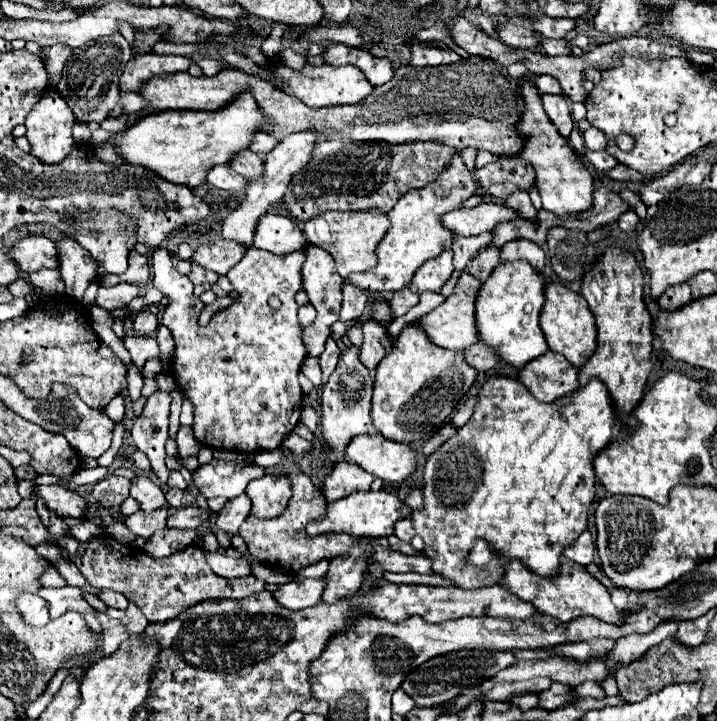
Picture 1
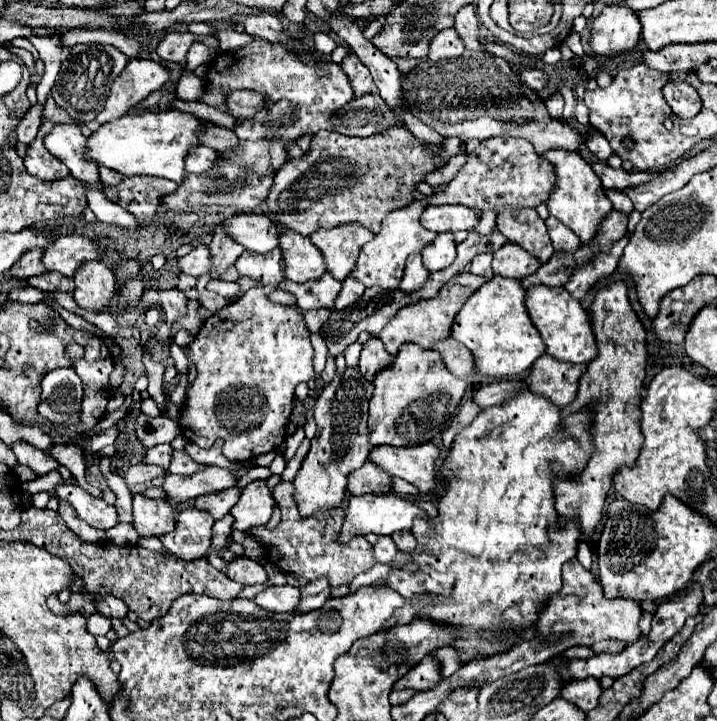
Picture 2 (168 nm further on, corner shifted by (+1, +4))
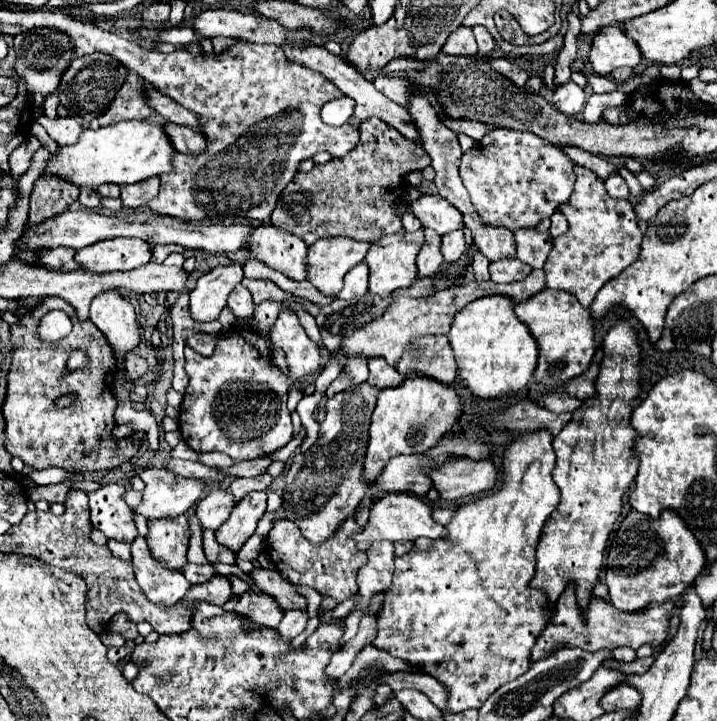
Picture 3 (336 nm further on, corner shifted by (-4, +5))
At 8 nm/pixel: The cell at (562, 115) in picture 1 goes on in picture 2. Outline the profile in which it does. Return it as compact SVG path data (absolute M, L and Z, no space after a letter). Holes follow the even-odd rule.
M561 93L549 95L549 97L545 99L545 107L547 107L547 111L549 111L551 117L561 119L561 113L563 113L563 97L561 97Z

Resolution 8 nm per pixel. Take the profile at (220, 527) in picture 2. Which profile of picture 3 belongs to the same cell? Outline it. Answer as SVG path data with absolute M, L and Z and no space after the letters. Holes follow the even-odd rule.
M204 532L204 554L210 564L236 564L236 554L232 554L228 548L220 546L214 538L214 532Z

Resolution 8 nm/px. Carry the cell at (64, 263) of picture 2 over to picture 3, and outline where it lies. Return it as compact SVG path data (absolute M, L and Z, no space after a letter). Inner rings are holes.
M114 238L76 252L76 262L92 272L132 270L152 260L152 246L140 238Z

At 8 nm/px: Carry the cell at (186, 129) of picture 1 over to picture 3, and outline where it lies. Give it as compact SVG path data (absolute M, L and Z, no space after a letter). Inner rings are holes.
M128 120L98 130L84 130L80 140L72 146L60 146L50 154L42 176L64 178L78 188L96 190L102 184L136 184L150 176L172 172L174 148L162 126L152 126L146 120Z

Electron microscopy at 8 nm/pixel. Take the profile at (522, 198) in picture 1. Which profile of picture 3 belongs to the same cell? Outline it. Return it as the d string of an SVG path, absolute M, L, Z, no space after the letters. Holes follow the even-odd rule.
M536 228L518 230L514 232L514 236L518 246L516 256L532 268L542 268L552 250L552 236L548 232L538 232Z

